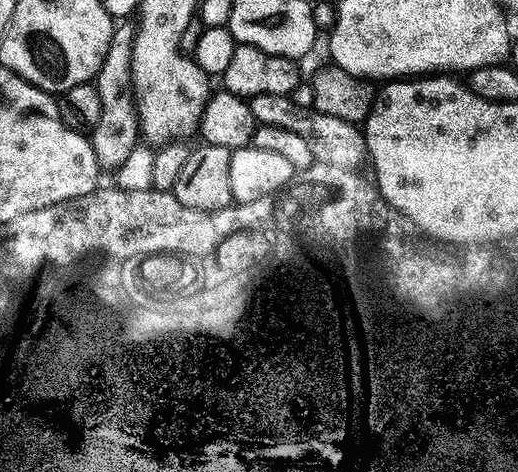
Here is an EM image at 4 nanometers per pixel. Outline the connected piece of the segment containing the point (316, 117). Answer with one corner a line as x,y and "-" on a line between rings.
262,94
248,100
250,110
257,124
282,126
286,130
294,130
294,134
302,134
312,147
312,155
317,161
336,164
340,168
356,166
366,156
363,131
355,124
348,124
342,118
330,118
330,114
317,112
315,108
303,108
294,103
291,96
278,94

